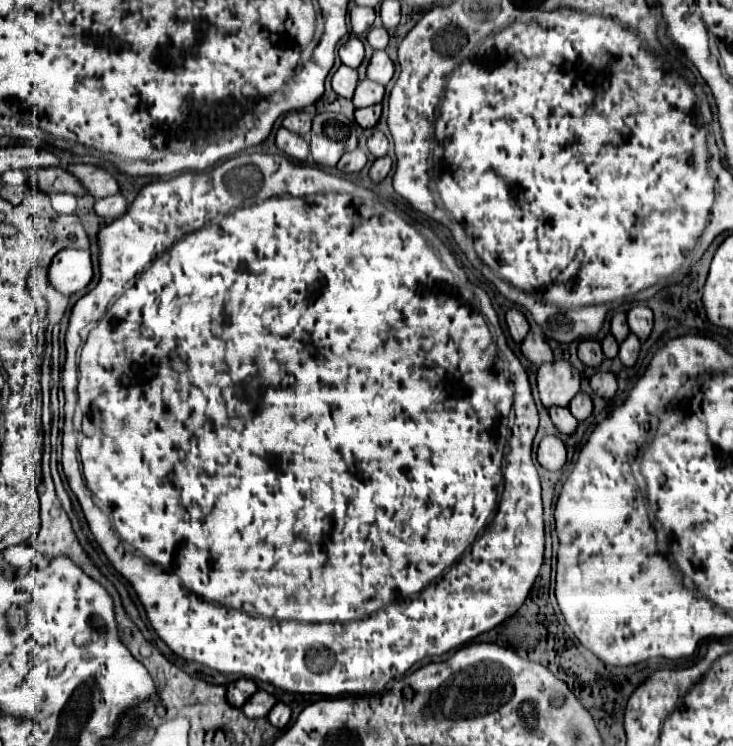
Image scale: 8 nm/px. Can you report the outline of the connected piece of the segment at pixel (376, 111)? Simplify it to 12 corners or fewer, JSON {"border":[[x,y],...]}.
{"border":[[381,105],[355,109],[355,121],[363,129],[375,127]]}

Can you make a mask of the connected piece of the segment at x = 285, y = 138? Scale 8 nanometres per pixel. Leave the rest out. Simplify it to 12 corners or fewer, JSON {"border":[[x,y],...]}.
{"border":[[277,131],[275,141],[287,157],[305,161],[309,143],[287,131]]}

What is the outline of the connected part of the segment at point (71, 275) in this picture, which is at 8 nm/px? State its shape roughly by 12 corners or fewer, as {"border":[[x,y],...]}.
{"border":[[59,251],[49,285],[63,295],[85,289],[93,277],[89,251]]}

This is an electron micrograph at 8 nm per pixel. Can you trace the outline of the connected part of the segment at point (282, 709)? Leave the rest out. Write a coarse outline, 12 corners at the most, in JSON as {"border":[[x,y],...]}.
{"border":[[277,703],[267,715],[269,721],[283,729],[291,719],[291,709]]}

